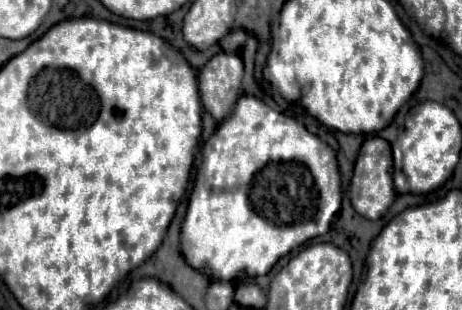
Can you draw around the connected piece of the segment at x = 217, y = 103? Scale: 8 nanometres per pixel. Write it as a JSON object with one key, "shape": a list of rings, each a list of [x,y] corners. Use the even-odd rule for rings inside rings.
{"shape":[[[217,53],[199,71],[199,93],[203,107],[217,119],[225,119],[241,93],[243,61],[239,55]]]}

